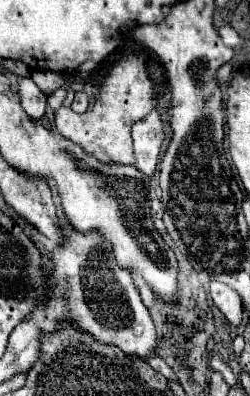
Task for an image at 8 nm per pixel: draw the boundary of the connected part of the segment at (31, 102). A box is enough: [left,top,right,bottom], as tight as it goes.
[18,77,46,119]

